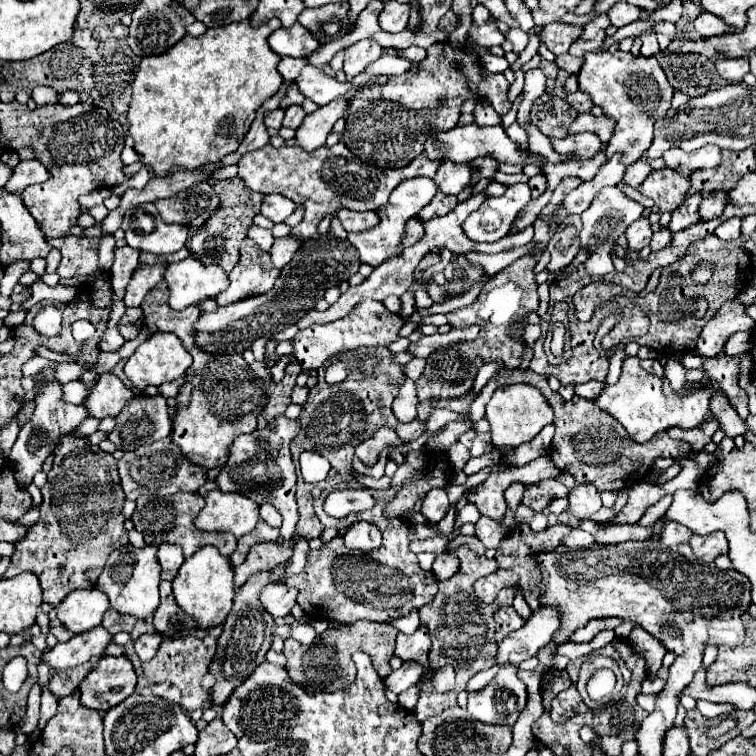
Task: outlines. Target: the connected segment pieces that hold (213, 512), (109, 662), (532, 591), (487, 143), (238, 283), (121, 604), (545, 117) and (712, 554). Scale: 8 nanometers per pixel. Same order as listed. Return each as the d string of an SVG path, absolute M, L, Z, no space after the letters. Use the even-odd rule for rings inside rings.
M213 489L205 497L205 507L195 517L195 525L203 531L227 531L237 539L251 533L259 521L259 505L239 493L223 493Z
M103 655L99 665L79 685L81 703L95 711L107 711L127 699L137 685L137 675L127 657Z
M515 525L513 527L513 535L505 541L501 541L499 549L497 549L497 563L499 563L499 569L479 581L475 581L475 595L481 599L481 601L487 601L491 603L493 601L493 591L501 591L503 585L505 587L513 587L513 585L521 585L523 587L523 595L525 595L525 601L527 605L531 607L531 611L537 611L539 609L539 581L541 581L541 573L539 573L539 567L537 563L529 557L531 551L541 551L541 549L555 549L557 545L561 545L561 537L567 535L571 531L571 527L565 527L565 525L553 525L553 527L547 527L545 531L537 533L533 531L529 525Z
M477 123L471 125L463 125L463 127L453 127L449 131L441 131L433 137L429 137L425 141L425 155L429 155L429 159L451 159L451 161L473 161L477 157L495 157L499 163L509 163L509 165L537 165L541 171L545 167L545 157L539 153L533 153L529 149L523 149L519 143L515 143L513 139L509 139L509 135L505 133L503 127L481 127Z
M245 239L239 263L229 273L229 287L217 295L217 305L235 303L239 299L269 291L275 285L279 273L281 271L271 263L271 255L259 249L253 239Z
M127 543L109 555L103 573L99 575L97 587L109 597L109 603L115 611L135 615L137 619L145 619L159 605L159 571L161 565L157 561L155 545L133 547L131 543Z
M543 93L531 107L531 121L541 129L543 135L557 139L567 135L577 115L579 113L555 93Z
M715 531L709 535L697 535L693 533L689 539L689 545L695 553L695 557L707 565L711 565L719 555L729 551L729 543L723 531Z

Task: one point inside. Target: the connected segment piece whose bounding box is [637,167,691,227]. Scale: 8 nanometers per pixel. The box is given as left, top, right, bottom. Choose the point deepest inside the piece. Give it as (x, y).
(666, 187)

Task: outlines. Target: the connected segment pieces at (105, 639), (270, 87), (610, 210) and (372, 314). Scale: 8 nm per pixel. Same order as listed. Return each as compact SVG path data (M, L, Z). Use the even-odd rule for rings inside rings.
M103 625L93 627L83 635L73 635L65 643L57 643L53 649L43 653L43 661L47 661L55 671L77 667L91 657L101 657L105 647L111 643L111 637L113 635Z
M243 19L243 21L235 21L231 25L225 25L225 27L211 27L207 29L207 35L201 35L201 37L191 37L191 35L185 35L179 43L175 43L175 47L171 47L169 51L165 51L163 55L149 55L149 57L143 57L141 63L139 63L139 71L135 75L135 81L133 81L133 99L129 103L129 123L131 123L131 129L129 129L129 135L133 137L133 149L141 155L141 161L143 163L149 163L153 167L153 171L159 175L159 177L165 177L167 171L173 167L173 165L183 165L187 169L195 169L207 161L219 161L221 157L225 157L227 153L233 153L237 151L237 147L241 145L245 133L249 131L253 119L255 119L255 111L261 107L261 103L265 99L269 99L271 95L277 93L279 85L283 83L283 77L279 75L277 71L277 63L281 61L279 55L275 55L267 43L269 35L281 27L281 21L279 19L269 19L267 23L259 25L259 27L253 27L251 25L251 19Z
M603 187L603 191L599 191L595 195L591 207L581 213L583 229L581 229L581 235L579 235L579 239L581 239L581 251L589 253L589 257L583 263L583 267L585 267L585 271L591 277L603 277L603 275L615 271L613 257L611 257L615 241L625 233L625 229L635 219L641 217L641 213L643 213L643 205L637 203L637 201L633 201L633 199L629 199L627 195L623 195L617 187Z
M363 299L345 319L337 319L327 325L315 325L311 331L299 331L291 339L293 355L303 369L319 369L331 355L337 355L347 349L391 345L399 337L399 331L403 325L405 325L405 319L401 315L393 315L391 311L387 311L387 307L381 301Z

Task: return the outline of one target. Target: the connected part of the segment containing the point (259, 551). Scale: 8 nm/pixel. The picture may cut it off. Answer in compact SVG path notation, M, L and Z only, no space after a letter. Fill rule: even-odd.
M291 539L291 547L283 547L281 543L257 543L249 549L247 559L243 561L243 565L235 567L235 585L241 587L251 573L255 571L263 571L263 569L271 569L277 563L283 563L291 557L295 547L295 541Z

